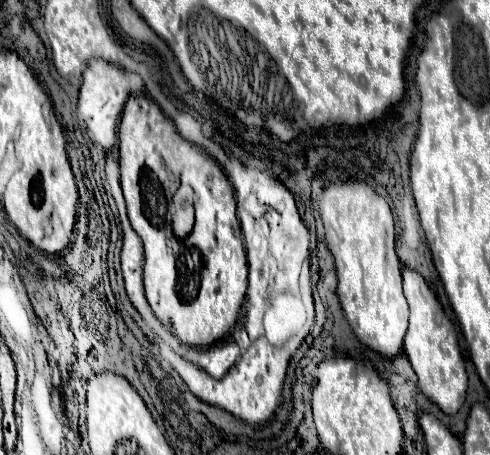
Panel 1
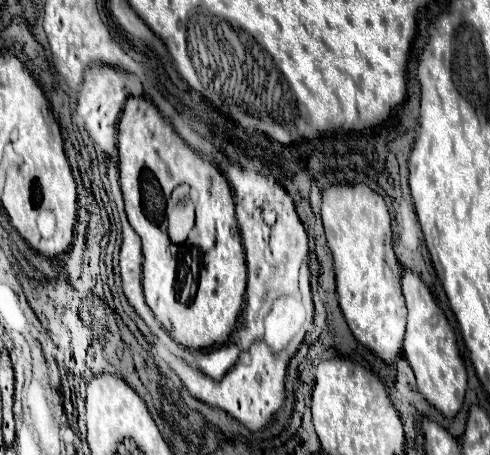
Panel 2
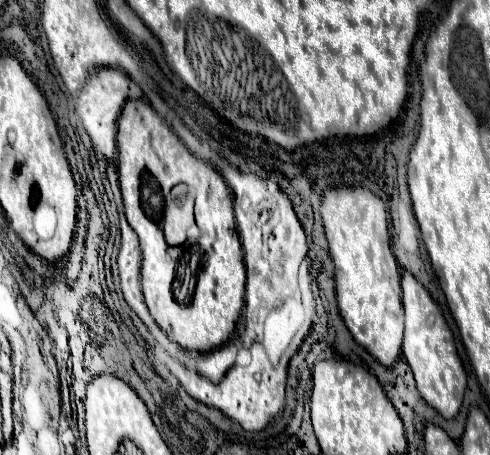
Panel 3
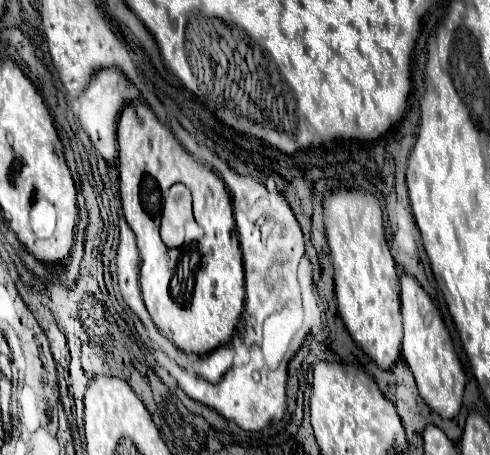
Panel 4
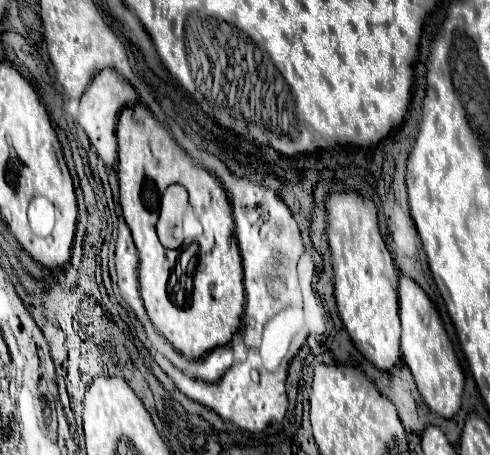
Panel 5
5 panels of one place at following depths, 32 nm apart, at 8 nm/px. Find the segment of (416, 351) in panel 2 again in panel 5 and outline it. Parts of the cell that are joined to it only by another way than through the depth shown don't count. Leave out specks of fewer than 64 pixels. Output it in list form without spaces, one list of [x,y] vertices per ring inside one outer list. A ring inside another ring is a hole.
[[[400,276],[400,320],[402,320],[402,358],[414,374],[418,392],[428,408],[442,418],[452,418],[460,410],[464,390],[464,372],[454,354],[452,342],[442,326],[440,314],[426,292],[408,276]]]

